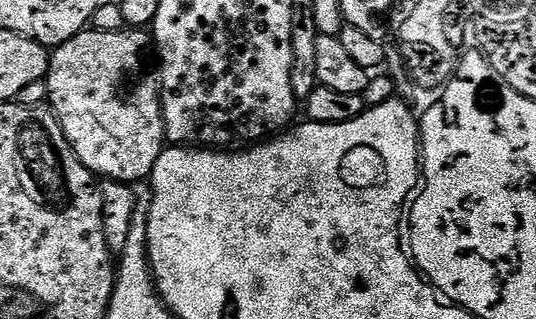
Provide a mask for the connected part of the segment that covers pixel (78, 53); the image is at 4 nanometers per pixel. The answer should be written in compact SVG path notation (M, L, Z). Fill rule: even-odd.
M84 31L50 54L46 75L50 108L63 128L63 134L73 147L77 159L95 174L108 181L139 183L150 178L157 159L165 148L161 81L151 70L153 41L143 31L100 33Z

